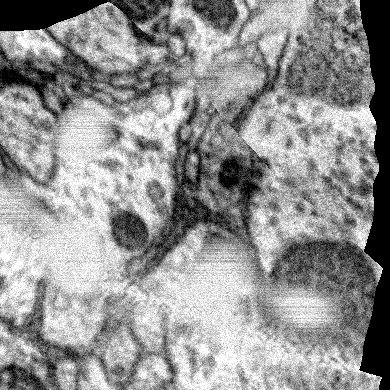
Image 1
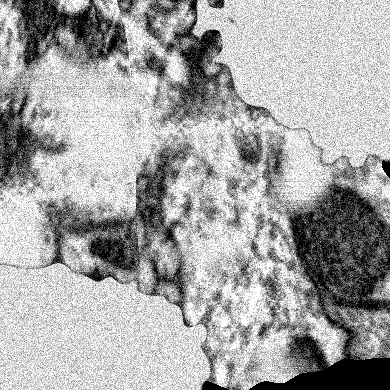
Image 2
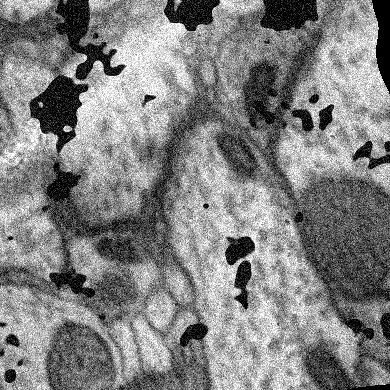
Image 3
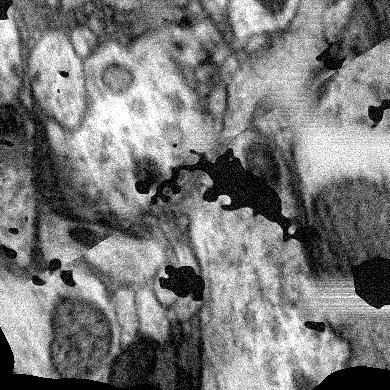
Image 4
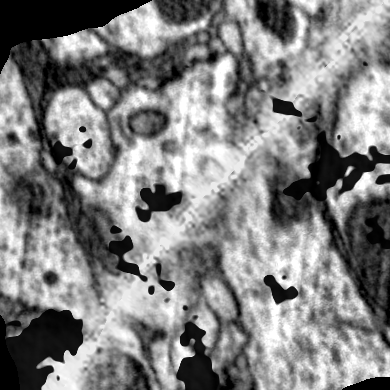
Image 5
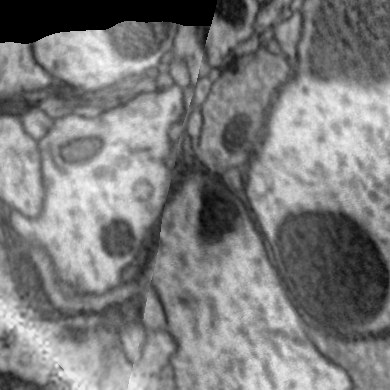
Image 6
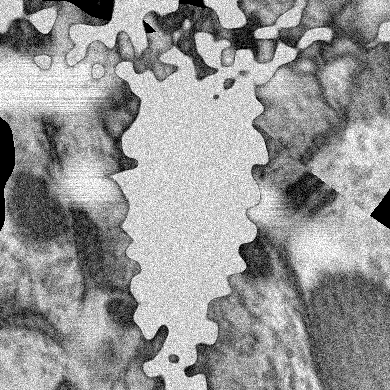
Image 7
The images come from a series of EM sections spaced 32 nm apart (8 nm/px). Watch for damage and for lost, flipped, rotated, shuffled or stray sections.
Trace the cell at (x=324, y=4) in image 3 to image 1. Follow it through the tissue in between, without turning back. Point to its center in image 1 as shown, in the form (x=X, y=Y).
(x=273, y=45)

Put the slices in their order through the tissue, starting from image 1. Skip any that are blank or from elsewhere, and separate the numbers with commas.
1, 6, 5, 4, 7, 3, 2

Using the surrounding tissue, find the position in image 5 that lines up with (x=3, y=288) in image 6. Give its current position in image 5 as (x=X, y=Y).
(x=66, y=238)

